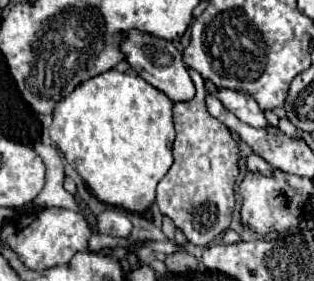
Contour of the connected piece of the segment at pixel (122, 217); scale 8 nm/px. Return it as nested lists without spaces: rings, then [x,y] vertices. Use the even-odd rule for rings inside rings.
[[[109,208],[97,216],[97,228],[99,232],[109,236],[129,236],[131,220],[127,218],[125,210]]]

